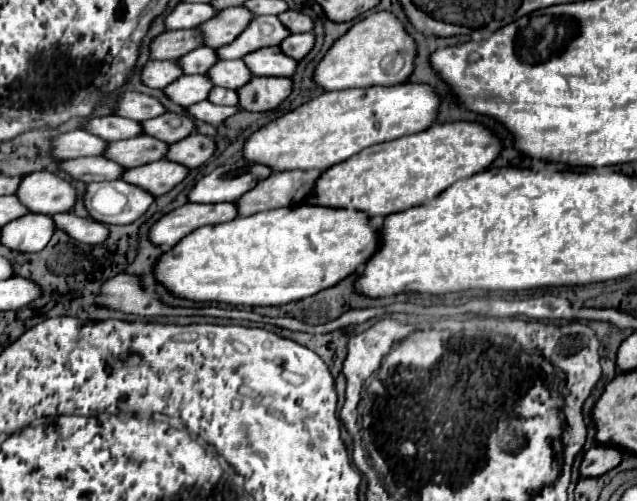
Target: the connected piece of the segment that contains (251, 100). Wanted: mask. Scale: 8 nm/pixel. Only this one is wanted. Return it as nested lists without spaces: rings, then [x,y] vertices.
[[[252,77],[238,89],[238,105],[244,111],[276,109],[292,91],[288,77]]]

